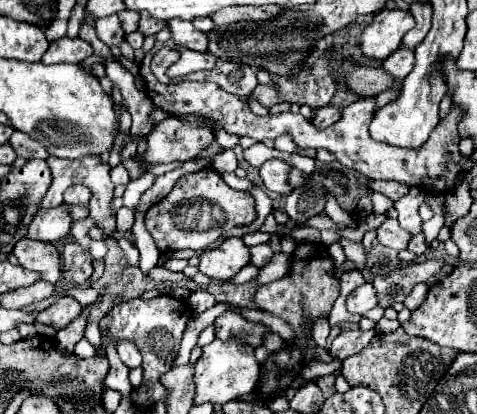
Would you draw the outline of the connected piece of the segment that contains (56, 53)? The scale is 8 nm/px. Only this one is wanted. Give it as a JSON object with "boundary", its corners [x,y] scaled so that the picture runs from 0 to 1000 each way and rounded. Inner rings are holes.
{"boundary":[[[130,89],[122,99],[109,99],[96,133],[88,138],[88,152],[168,152],[180,138],[193,133],[193,109],[172,94],[147,94]]]}

